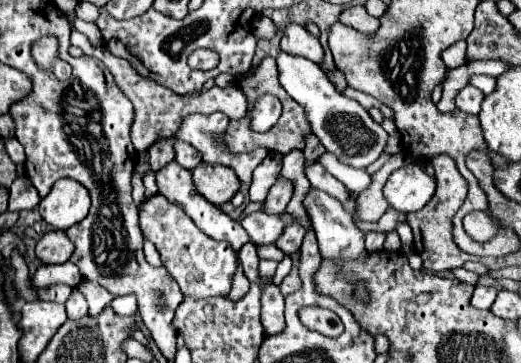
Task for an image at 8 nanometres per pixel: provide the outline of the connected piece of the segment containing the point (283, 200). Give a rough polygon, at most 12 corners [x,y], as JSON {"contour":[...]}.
{"contour":[[276,180],[262,212],[282,214],[292,198],[294,184]]}

